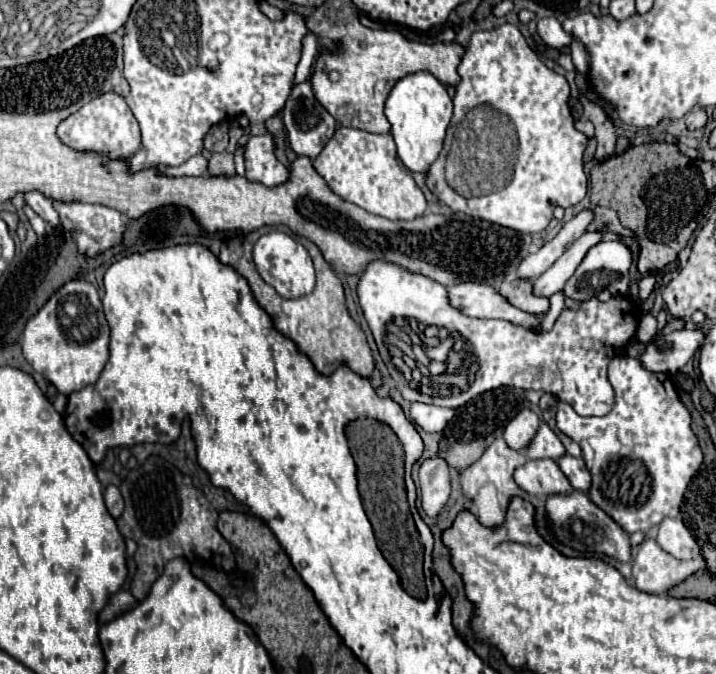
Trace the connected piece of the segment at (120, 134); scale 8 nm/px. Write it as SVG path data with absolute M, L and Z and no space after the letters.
M88 102L62 120L56 134L66 146L80 152L104 154L108 160L130 160L134 152L140 150L140 126L128 106L124 106L124 110L120 110L120 106L116 106L116 110L102 110L102 102Z

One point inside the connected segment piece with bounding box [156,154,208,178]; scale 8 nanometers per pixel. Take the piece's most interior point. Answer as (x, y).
(197, 165)

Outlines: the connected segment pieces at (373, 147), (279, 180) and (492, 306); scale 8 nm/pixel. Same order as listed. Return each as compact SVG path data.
M338 126L324 150L313 159L313 165L338 196L370 214L378 214L388 220L412 220L422 216L426 210L426 198L416 186L412 174L398 160L390 134L370 134Z
M252 136L245 151L245 176L252 182L260 182L264 186L280 186L288 182L290 170L278 162L274 156L272 136Z
M462 282L448 288L448 302L462 314L472 318L500 318L524 328L536 328L544 316L526 314L512 304L508 304L492 286Z

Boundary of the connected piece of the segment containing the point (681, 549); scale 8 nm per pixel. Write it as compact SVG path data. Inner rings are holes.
M664 518L664 522L660 522L658 544L678 560L700 556L700 546L680 518Z

